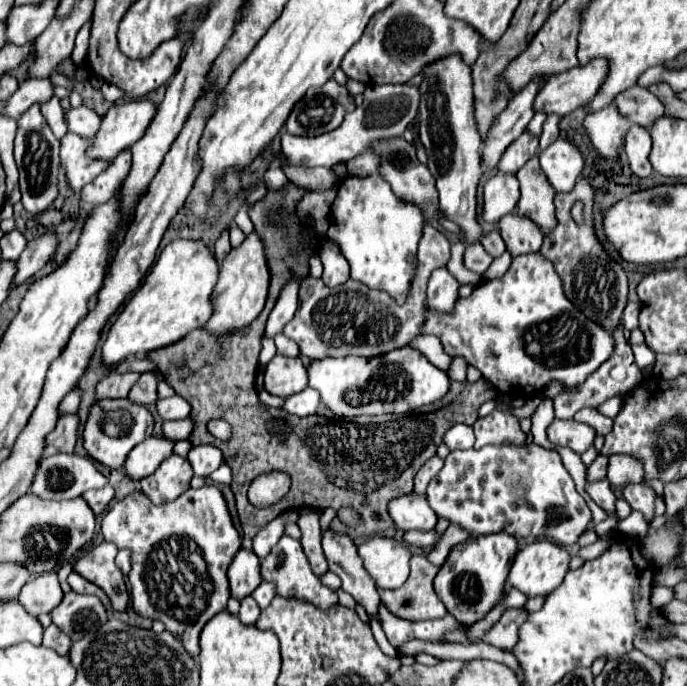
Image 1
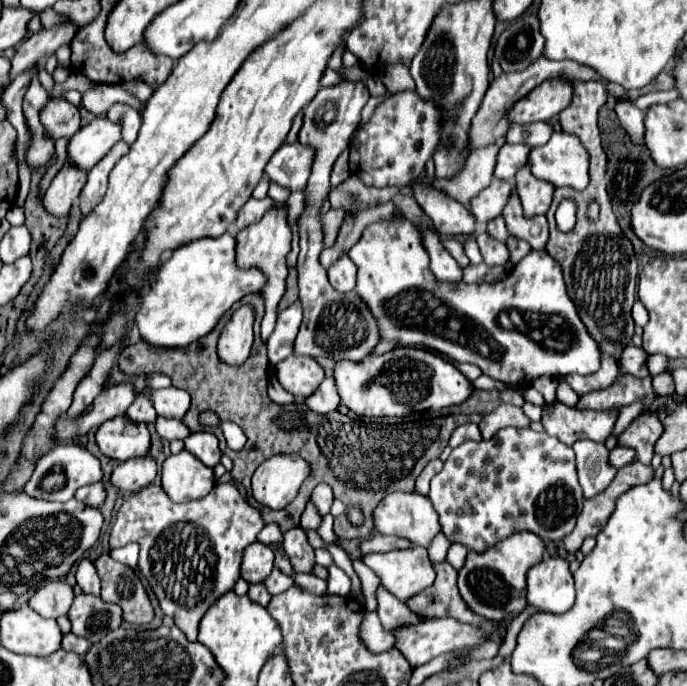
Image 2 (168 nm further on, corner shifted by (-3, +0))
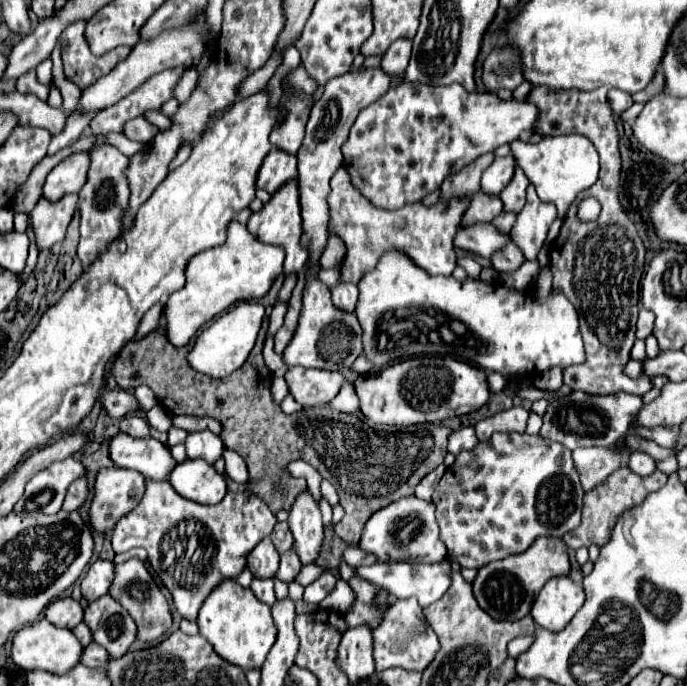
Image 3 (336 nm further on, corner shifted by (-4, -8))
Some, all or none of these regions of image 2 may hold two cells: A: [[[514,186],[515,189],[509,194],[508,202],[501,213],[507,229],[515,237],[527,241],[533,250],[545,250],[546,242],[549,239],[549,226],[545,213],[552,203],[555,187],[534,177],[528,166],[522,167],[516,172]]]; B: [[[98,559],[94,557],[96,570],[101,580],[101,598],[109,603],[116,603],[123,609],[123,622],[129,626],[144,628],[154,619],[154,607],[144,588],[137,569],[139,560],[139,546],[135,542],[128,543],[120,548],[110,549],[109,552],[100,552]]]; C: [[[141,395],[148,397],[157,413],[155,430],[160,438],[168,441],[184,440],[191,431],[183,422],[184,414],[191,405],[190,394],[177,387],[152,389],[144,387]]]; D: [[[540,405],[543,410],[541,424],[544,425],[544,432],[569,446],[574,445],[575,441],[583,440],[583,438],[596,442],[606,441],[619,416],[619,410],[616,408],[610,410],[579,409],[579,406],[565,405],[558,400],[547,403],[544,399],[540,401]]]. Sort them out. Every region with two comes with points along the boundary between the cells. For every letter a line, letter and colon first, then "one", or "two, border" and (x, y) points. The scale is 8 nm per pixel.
A: two, border (515, 187), (522, 213), (526, 217), (537, 214), (544, 215)
B: two, border (109, 552), (119, 562), (128, 564), (136, 569)
C: two, border (157, 416), (170, 418), (182, 420)
D: one

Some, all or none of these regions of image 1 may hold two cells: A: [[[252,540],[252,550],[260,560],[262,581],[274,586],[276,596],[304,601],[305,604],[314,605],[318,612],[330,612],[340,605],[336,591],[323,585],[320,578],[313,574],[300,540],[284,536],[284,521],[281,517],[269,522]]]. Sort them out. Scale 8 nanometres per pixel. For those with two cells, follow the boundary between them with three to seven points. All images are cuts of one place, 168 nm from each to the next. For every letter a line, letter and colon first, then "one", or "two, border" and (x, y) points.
A: two, border (283, 536), (271, 548), (260, 560)

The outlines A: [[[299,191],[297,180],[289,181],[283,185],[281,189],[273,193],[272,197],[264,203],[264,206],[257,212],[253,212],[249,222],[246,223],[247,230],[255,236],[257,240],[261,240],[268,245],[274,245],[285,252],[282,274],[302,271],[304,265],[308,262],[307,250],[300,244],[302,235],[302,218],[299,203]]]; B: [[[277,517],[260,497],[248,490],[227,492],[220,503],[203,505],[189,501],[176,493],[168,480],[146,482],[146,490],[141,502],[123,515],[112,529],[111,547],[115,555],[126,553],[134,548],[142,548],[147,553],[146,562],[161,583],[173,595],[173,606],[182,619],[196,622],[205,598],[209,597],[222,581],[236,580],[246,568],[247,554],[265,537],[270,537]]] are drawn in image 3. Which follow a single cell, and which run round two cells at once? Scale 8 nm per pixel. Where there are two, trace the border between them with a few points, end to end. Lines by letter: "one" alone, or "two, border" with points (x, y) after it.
A: one
B: one

